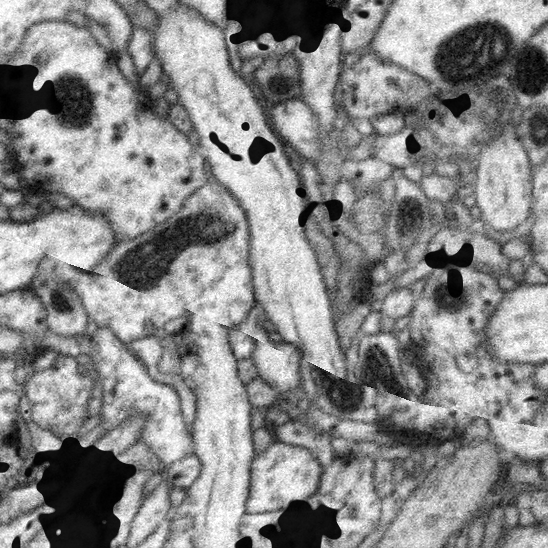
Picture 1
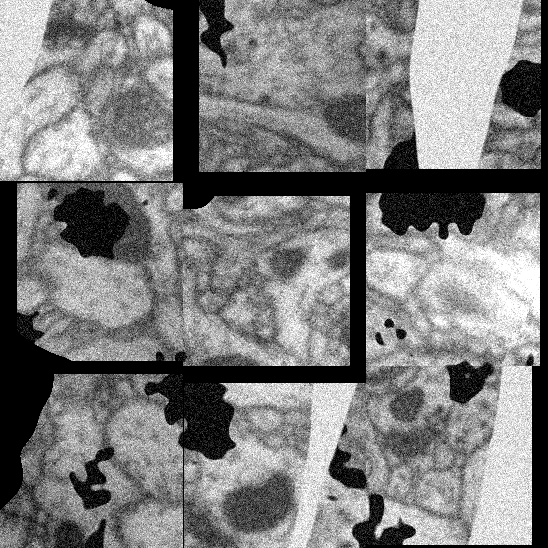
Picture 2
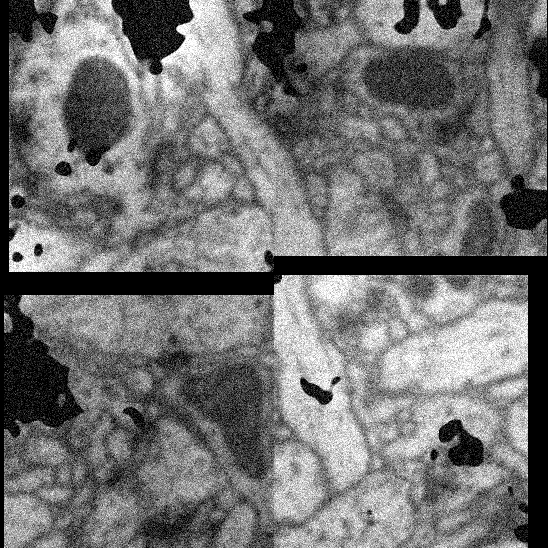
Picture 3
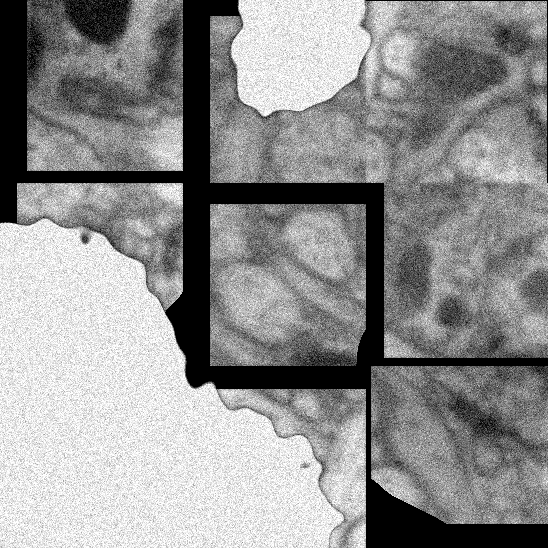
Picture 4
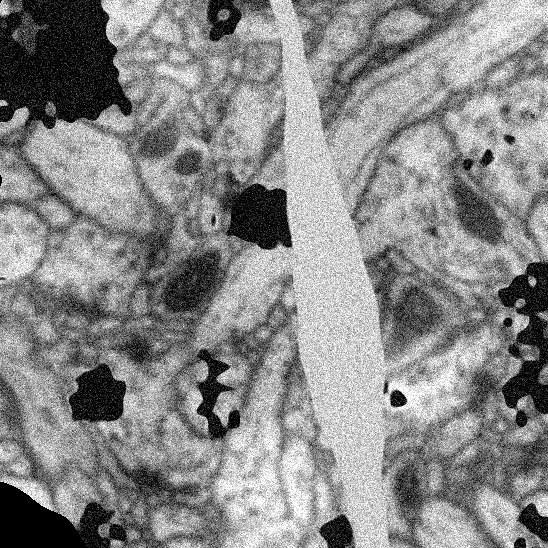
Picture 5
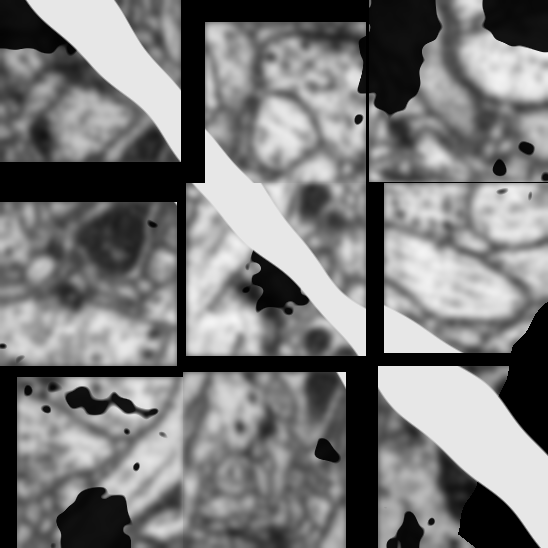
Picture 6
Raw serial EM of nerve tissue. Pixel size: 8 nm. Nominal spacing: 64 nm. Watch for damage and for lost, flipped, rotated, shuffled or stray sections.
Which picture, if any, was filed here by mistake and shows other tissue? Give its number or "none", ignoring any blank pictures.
none

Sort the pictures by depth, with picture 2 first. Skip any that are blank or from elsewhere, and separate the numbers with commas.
2, 4, 3, 6, 5, 1

